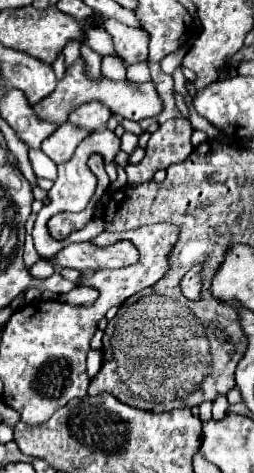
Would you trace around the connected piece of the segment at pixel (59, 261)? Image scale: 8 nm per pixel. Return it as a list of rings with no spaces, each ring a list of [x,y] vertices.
[[[81,242],[81,244],[69,244],[53,258],[49,258],[49,262],[61,268],[75,268],[83,272],[87,268],[89,270],[123,268],[123,266],[135,264],[137,258],[139,258],[139,252],[131,242],[117,242],[107,248],[97,248],[97,246],[91,246],[89,242]]]

